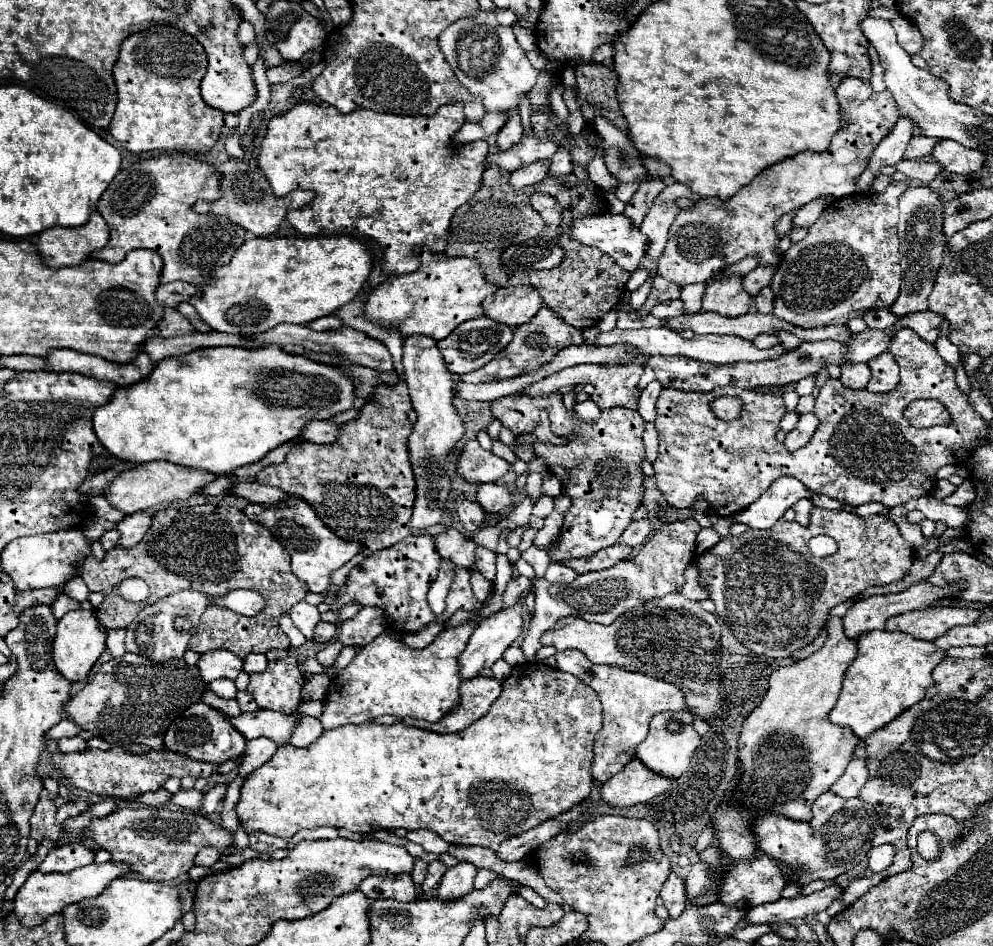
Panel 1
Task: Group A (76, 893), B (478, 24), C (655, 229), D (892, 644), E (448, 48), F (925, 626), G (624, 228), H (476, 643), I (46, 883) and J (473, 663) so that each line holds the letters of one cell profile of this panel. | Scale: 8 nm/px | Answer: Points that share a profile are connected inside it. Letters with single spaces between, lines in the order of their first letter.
A I
B E
C
D
F
G
H J

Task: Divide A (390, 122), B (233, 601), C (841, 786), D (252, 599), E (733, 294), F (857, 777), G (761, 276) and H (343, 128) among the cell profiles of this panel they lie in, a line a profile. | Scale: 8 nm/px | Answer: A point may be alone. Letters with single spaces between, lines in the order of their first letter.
A H
B D
C F
E
G

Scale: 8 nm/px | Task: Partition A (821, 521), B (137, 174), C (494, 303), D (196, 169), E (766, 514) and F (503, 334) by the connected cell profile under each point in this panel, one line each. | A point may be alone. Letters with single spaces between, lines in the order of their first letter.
A
B D
C
E
F

